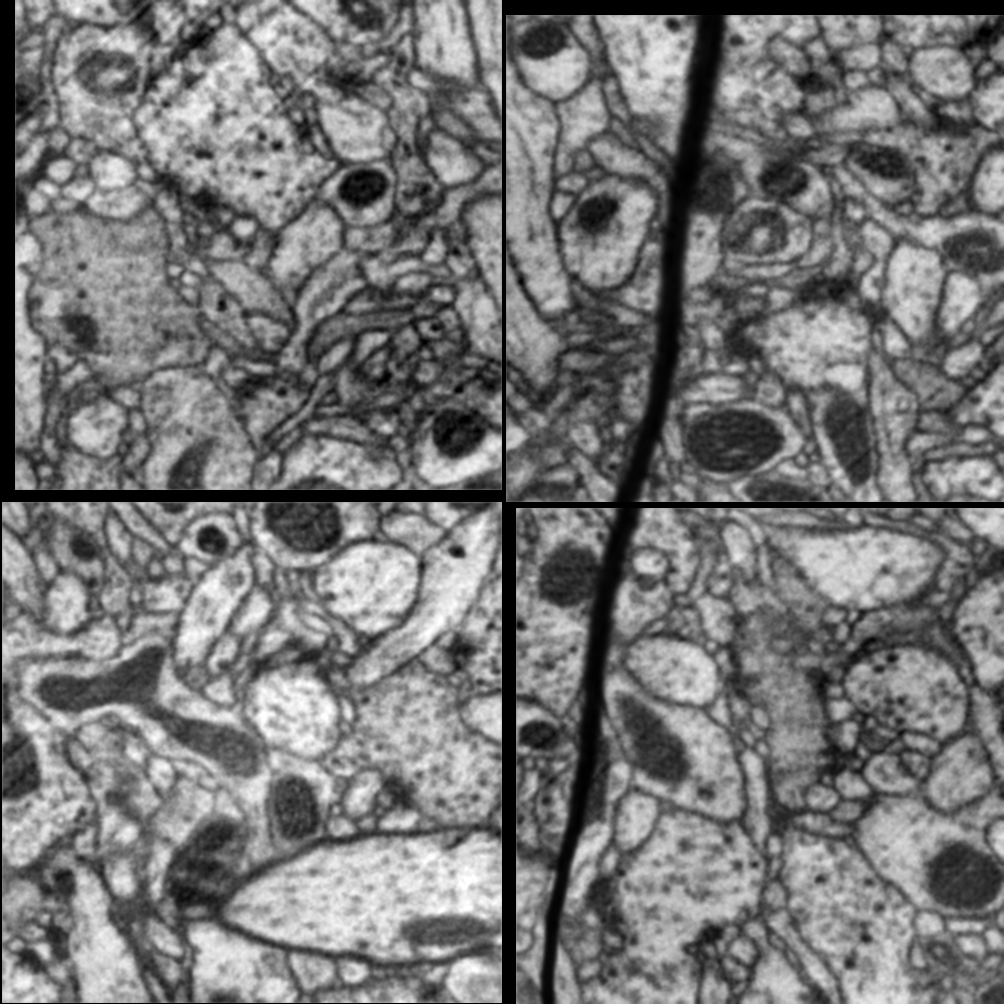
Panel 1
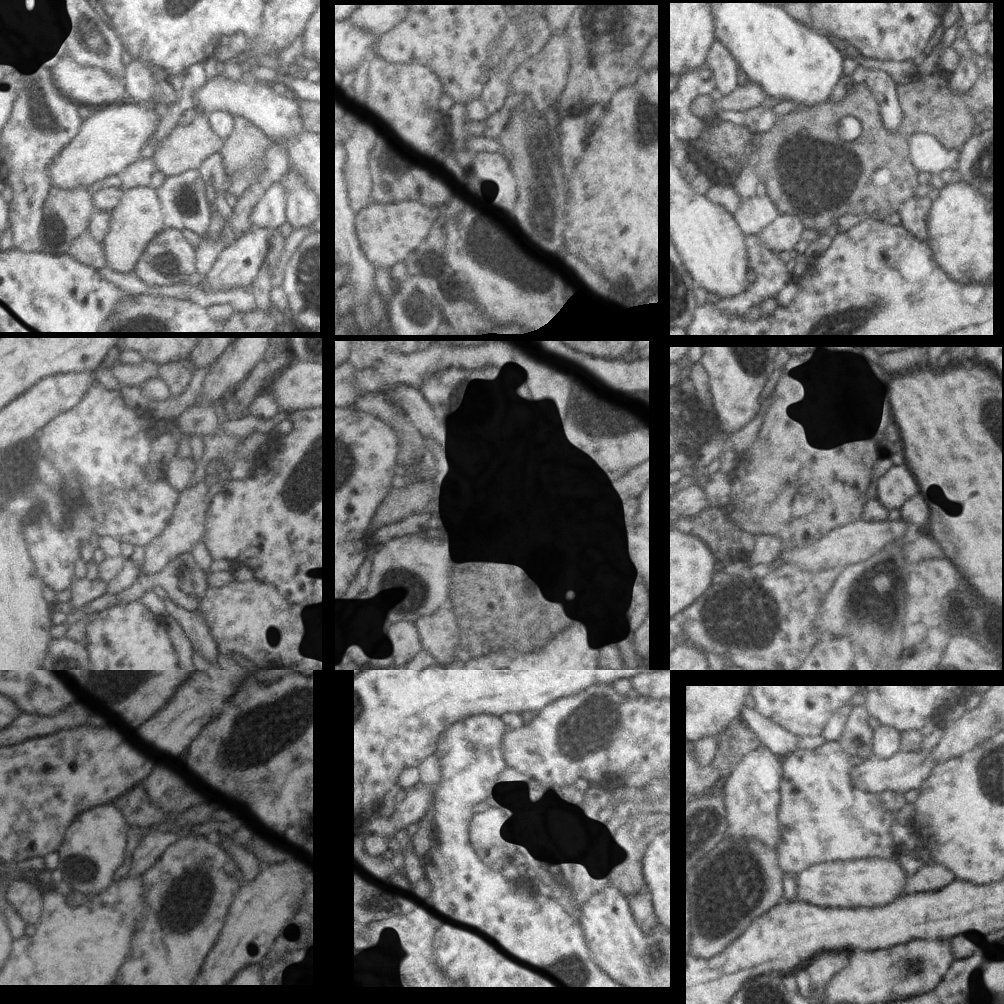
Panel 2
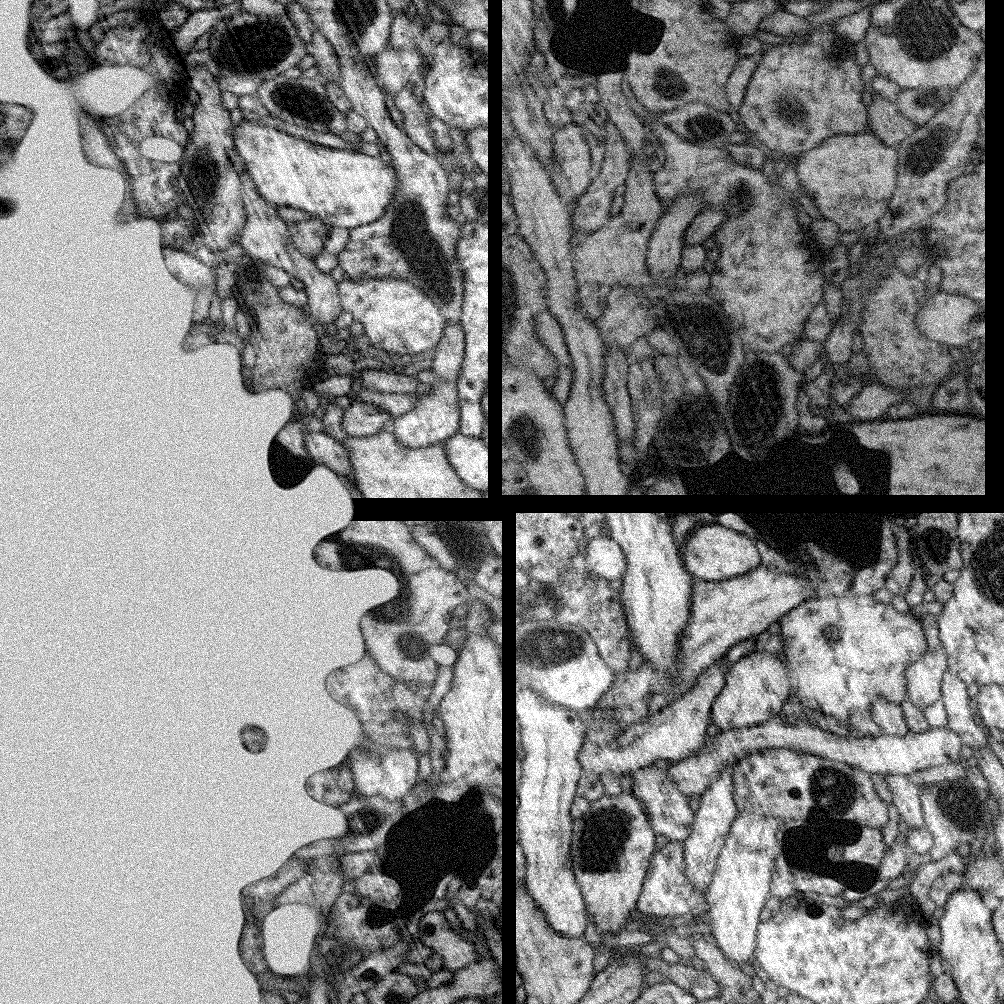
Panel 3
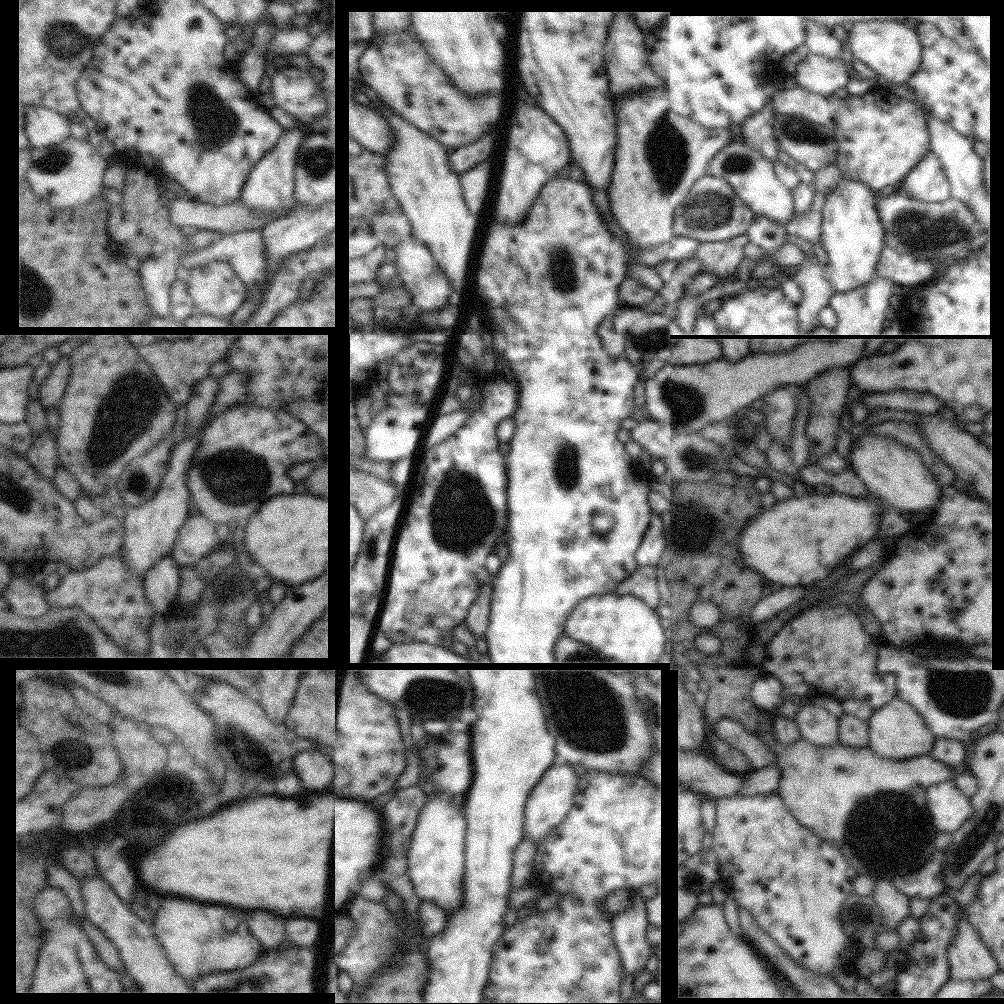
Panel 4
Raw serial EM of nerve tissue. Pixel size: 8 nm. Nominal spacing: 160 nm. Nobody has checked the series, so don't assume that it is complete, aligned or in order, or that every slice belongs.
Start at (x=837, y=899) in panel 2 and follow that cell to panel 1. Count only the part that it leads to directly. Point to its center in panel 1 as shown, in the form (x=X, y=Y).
(x=637, y=814)

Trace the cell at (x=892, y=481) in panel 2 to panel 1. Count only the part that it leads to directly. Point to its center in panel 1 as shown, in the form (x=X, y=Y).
(x=360, y=801)

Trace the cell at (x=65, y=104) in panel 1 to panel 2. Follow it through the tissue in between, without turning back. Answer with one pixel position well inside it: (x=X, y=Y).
(x=249, y=616)

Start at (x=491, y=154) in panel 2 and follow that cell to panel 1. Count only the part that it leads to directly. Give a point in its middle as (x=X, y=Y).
(x=68, y=611)

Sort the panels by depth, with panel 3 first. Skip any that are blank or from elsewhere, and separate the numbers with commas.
3, 1, 4, 2

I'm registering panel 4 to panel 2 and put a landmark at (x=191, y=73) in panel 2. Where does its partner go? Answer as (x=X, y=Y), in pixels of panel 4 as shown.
(x=887, y=307)

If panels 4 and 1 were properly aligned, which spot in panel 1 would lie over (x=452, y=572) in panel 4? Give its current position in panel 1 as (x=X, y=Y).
(x=555, y=623)

